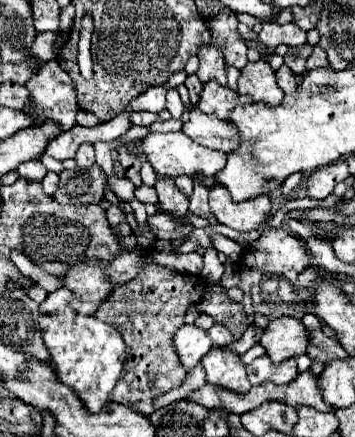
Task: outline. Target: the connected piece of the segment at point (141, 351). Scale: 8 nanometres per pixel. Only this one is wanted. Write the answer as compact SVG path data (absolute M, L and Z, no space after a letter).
M147 261L145 269L141 269L133 281L119 285L113 293L109 293L109 301L97 309L95 317L117 327L127 345L123 375L117 381L109 401L131 405L135 411L149 417L155 411L153 399L183 383L187 371L175 353L173 335L183 325L187 309L201 301L205 285L207 283L199 275L183 275Z

